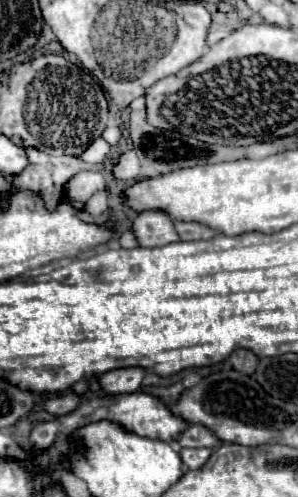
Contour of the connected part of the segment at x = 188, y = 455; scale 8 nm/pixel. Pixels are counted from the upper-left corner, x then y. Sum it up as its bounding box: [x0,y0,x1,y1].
[179,447,213,469]

